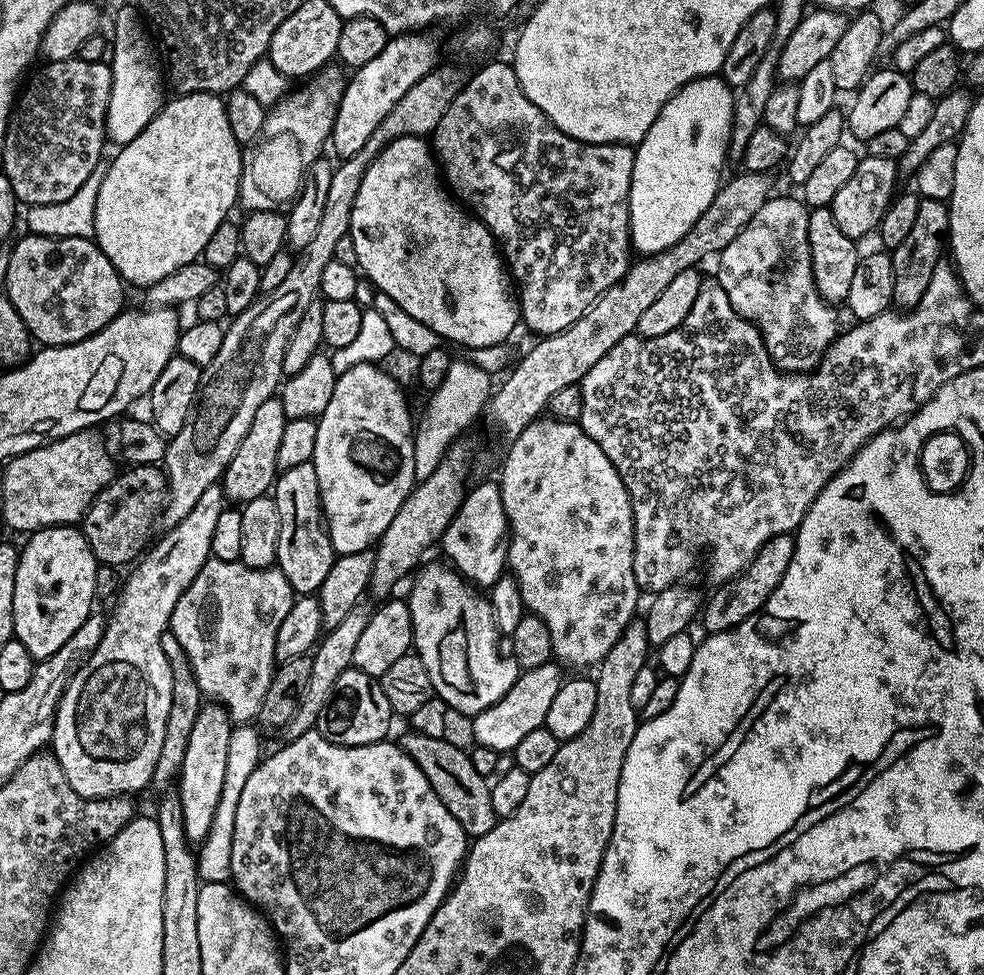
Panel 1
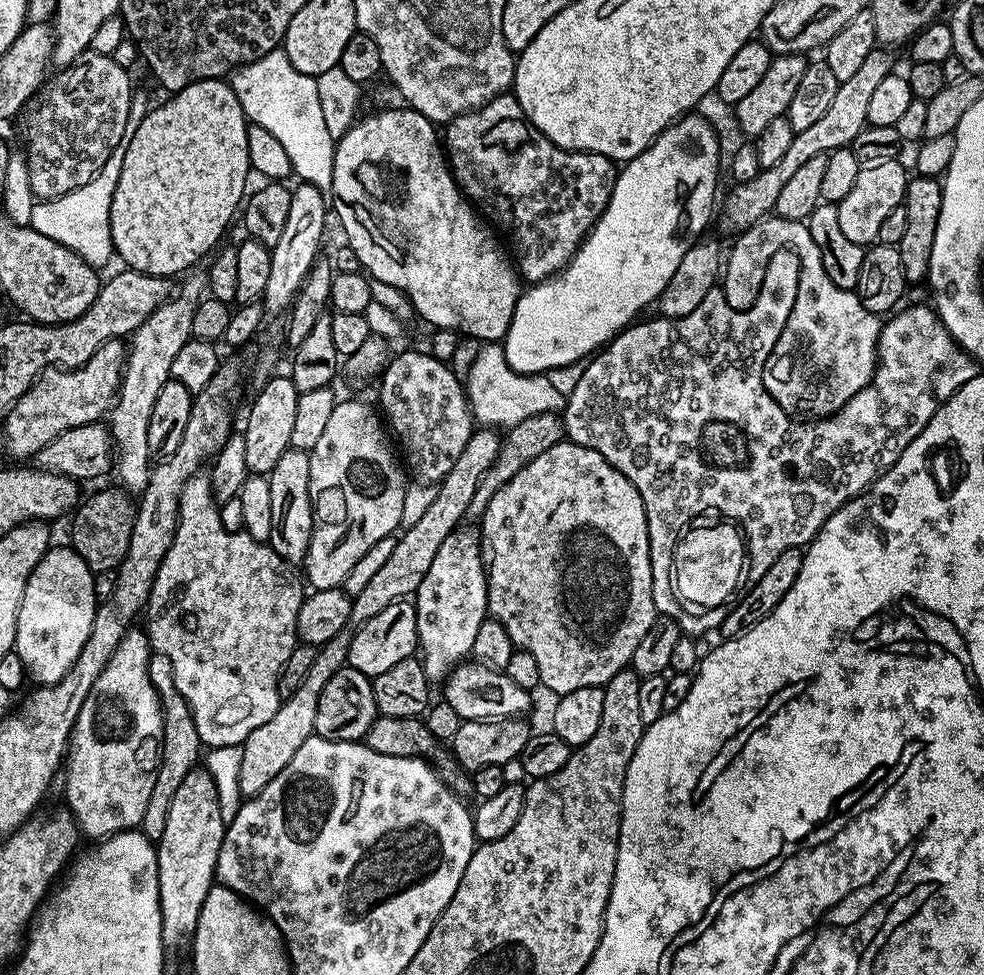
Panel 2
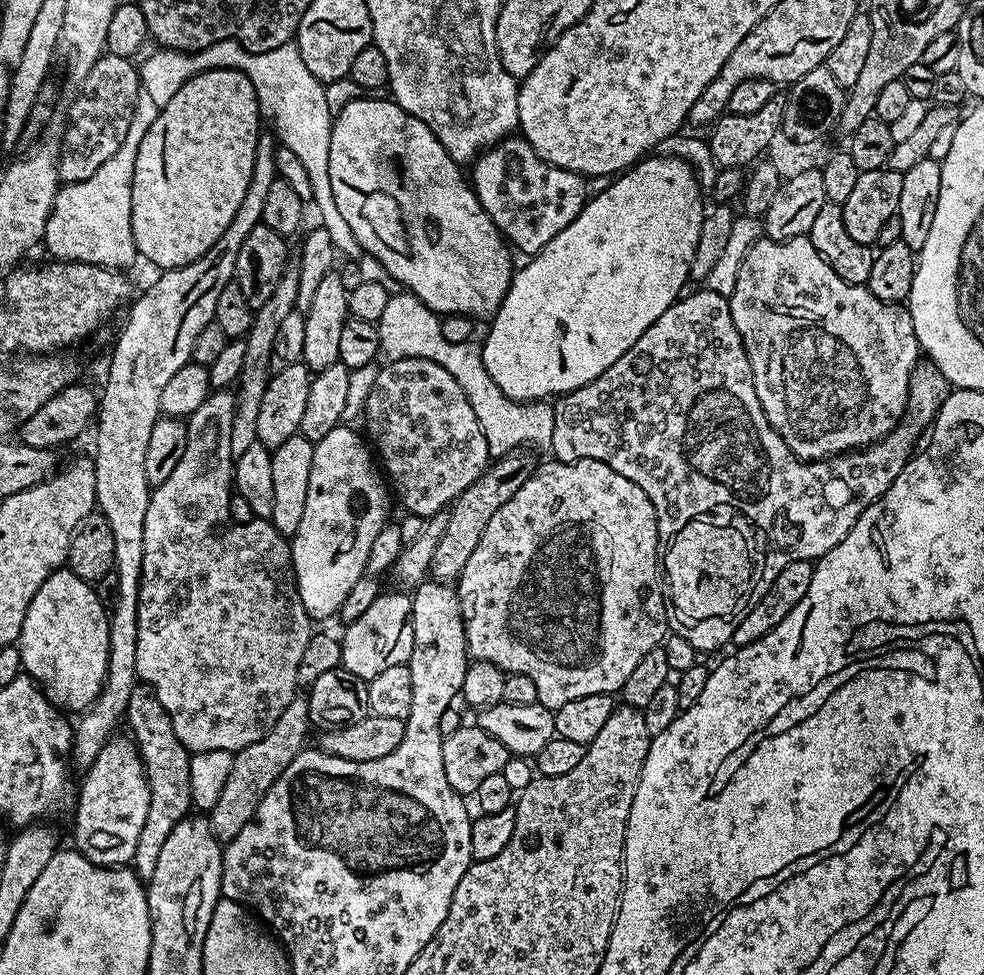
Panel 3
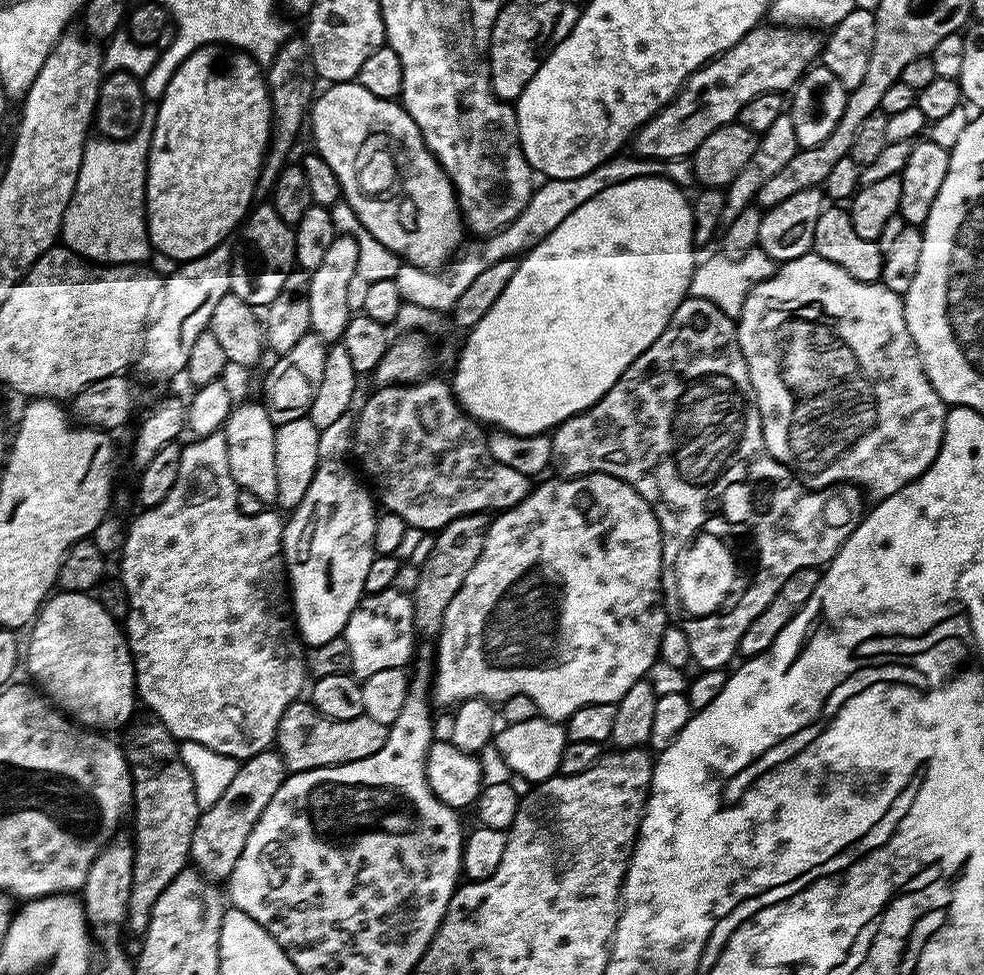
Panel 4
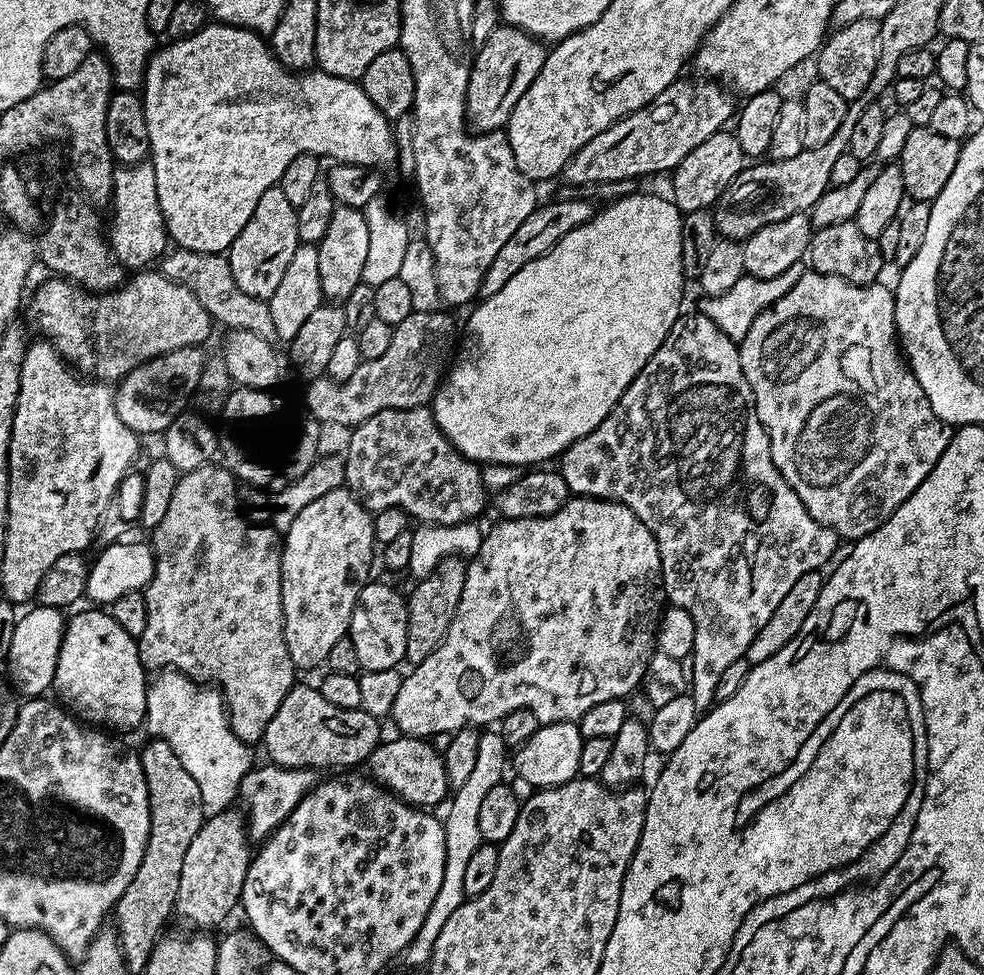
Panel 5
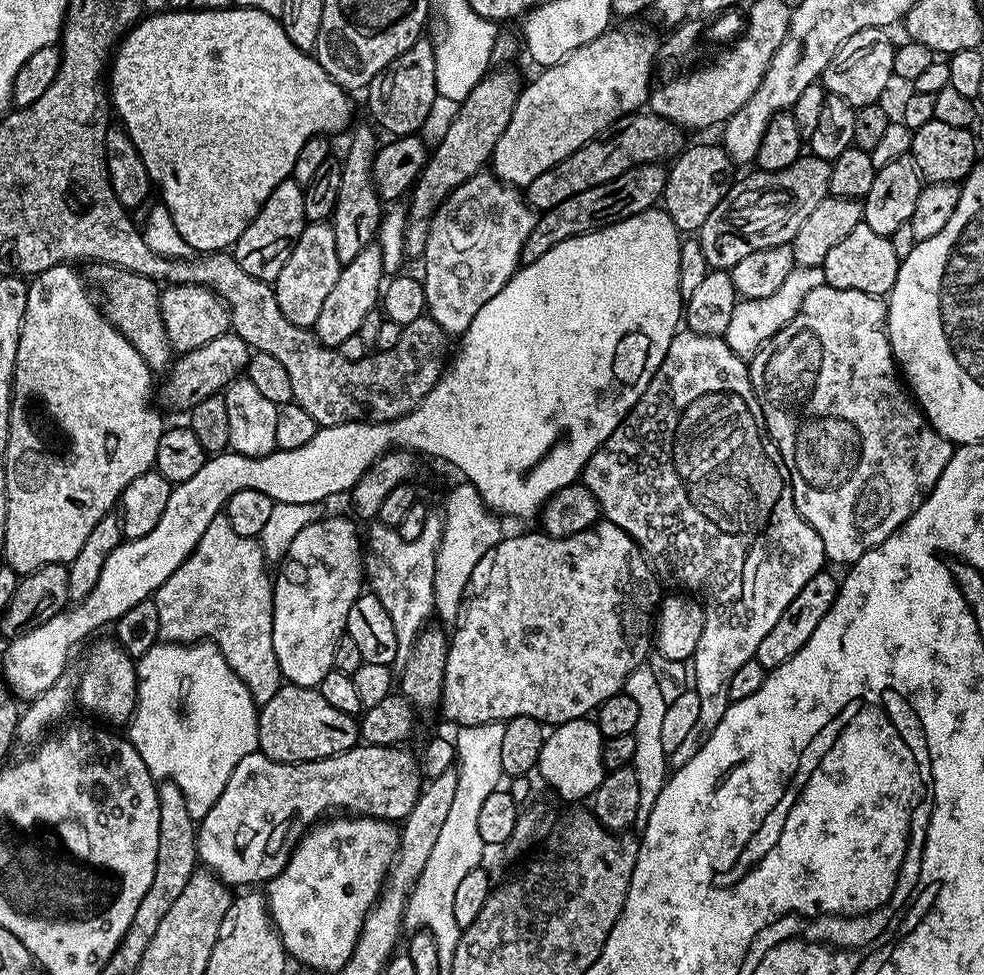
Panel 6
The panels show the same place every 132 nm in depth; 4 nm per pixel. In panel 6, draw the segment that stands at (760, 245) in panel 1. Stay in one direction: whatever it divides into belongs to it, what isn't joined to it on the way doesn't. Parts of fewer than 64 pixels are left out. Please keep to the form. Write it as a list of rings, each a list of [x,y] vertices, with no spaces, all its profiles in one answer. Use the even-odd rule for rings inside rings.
[[[828,284],[818,286],[814,290],[810,290],[810,294],[806,294],[806,298],[802,302],[802,306],[798,310],[798,314],[794,314],[794,318],[782,330],[778,330],[778,334],[774,334],[774,338],[766,341],[756,355],[751,357],[748,373],[752,379],[752,389],[756,391],[756,397],[760,399],[760,407],[764,410],[764,424],[768,427],[768,436],[778,446],[778,450],[784,459],[784,467],[788,470],[788,479],[792,485],[792,500],[796,503],[798,514],[802,514],[802,518],[809,524],[818,534],[818,538],[822,538],[822,546],[824,547],[825,557],[829,561],[832,560],[836,564],[844,564],[843,566],[851,566],[856,563],[858,558],[862,558],[862,554],[866,554],[866,550],[870,550],[874,546],[878,546],[886,538],[890,538],[890,534],[897,532],[910,518],[910,514],[914,514],[914,510],[922,501],[927,498],[928,493],[932,491],[932,487],[938,482],[938,478],[942,474],[942,470],[946,470],[946,462],[950,462],[954,445],[952,441],[947,440],[942,434],[938,434],[938,430],[932,428],[932,423],[924,417],[924,411],[920,405],[916,403],[911,391],[902,383],[901,373],[896,367],[896,359],[892,357],[892,347],[888,341],[888,305],[881,297],[871,296],[870,294],[862,294],[862,290],[842,290],[841,288],[831,288]]]

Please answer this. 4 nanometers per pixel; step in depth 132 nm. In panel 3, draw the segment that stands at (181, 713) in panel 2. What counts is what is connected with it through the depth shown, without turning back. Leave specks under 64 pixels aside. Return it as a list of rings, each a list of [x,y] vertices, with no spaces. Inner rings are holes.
[[[138,682],[130,694],[126,728],[127,724],[127,731],[136,749],[140,751],[150,790],[150,810],[146,810],[146,822],[142,826],[142,834],[138,834],[138,850],[132,859],[136,875],[147,882],[154,874],[154,866],[158,866],[158,854],[161,853],[166,838],[170,838],[170,830],[174,830],[174,826],[178,826],[178,822],[189,815],[193,807],[190,790],[192,756],[188,748],[178,742],[170,714],[166,714],[162,702],[158,702],[154,690],[146,683]]]

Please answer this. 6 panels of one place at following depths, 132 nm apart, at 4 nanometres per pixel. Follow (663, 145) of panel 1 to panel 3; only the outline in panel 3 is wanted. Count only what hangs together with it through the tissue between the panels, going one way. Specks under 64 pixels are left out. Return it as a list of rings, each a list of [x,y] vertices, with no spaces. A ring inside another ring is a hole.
[[[649,155],[641,159],[635,166],[619,173],[609,183],[608,188],[595,193],[585,204],[584,209],[540,252],[531,257],[532,260],[524,269],[517,271],[512,278],[512,285],[502,302],[502,306],[496,315],[491,317],[490,325],[492,329],[488,332],[488,337],[482,340],[484,351],[484,366],[489,372],[490,378],[497,384],[498,389],[516,401],[543,401],[545,398],[556,398],[566,392],[573,392],[590,382],[594,378],[601,376],[666,310],[671,304],[675,304],[685,291],[684,283],[689,283],[692,274],[692,263],[694,262],[694,250],[698,246],[698,230],[702,230],[702,218],[706,211],[704,204],[705,193],[696,178],[696,169],[686,161],[680,160],[677,156]]]

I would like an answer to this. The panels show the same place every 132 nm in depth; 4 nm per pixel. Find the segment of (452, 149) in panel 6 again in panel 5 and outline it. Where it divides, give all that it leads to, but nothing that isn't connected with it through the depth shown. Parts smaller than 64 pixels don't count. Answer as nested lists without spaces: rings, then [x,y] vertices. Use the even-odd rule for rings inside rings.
[[[501,23],[484,42],[475,49],[466,90],[468,127],[481,132],[499,132],[505,127],[518,106],[518,98],[530,90],[530,82],[538,78],[546,62],[549,49],[545,41],[531,36],[513,24]]]

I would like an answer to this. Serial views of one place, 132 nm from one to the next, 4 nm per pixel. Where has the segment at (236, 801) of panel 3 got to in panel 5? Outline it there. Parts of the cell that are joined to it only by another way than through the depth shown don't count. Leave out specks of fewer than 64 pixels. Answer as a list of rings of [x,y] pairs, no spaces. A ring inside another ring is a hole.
[[[235,807],[227,808],[205,819],[204,825],[194,834],[186,859],[182,862],[182,879],[178,882],[178,898],[175,915],[185,920],[185,925],[196,930],[213,930],[232,911],[237,911],[242,894],[242,882],[246,882],[246,870],[250,859],[250,837],[246,816]]]

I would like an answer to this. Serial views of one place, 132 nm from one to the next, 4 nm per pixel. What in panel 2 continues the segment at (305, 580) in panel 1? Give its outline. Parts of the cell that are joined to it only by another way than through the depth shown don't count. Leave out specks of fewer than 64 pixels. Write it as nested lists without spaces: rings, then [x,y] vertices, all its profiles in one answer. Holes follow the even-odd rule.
[[[291,447],[278,466],[267,473],[270,482],[270,518],[272,529],[267,543],[289,566],[303,565],[308,557],[308,547],[312,541],[312,503],[310,502],[310,455]]]

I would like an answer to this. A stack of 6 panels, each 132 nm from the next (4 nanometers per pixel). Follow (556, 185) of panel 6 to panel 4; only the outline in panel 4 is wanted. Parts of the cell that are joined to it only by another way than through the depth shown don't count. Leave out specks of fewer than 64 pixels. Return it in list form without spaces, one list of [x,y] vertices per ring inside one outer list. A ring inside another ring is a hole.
[[[808,26],[764,27],[752,28],[730,50],[703,64],[681,86],[676,97],[636,131],[630,141],[631,151],[637,157],[662,161],[691,157],[714,130],[733,123],[746,102],[767,92],[784,94],[795,88],[821,55],[821,33]]]

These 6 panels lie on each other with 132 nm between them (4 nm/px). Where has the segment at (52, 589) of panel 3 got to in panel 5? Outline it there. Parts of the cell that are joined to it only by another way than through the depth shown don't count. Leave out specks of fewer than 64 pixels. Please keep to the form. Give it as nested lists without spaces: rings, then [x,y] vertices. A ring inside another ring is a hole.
[[[92,611],[96,612],[80,612],[77,616],[69,615],[67,617],[64,637],[58,650],[58,666],[54,670],[52,688],[61,696],[59,699],[65,705],[72,704],[71,711],[89,725],[103,726],[108,730],[136,728],[139,724],[141,727],[148,714],[146,702],[148,701],[149,681],[146,676],[144,680],[146,669],[143,662],[140,661],[140,645],[137,637],[126,634],[126,630],[122,630],[122,626],[118,626],[118,622],[114,622],[111,611]]]

